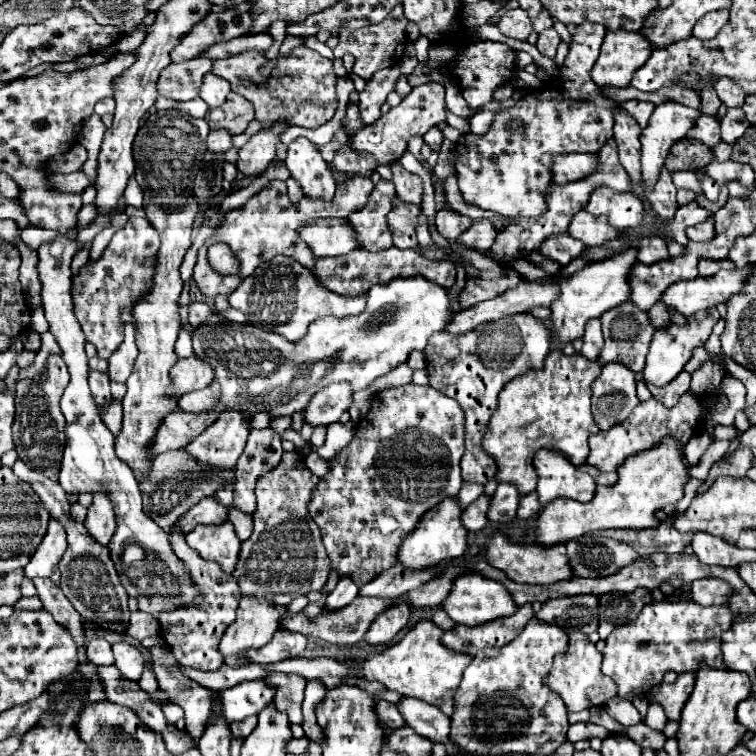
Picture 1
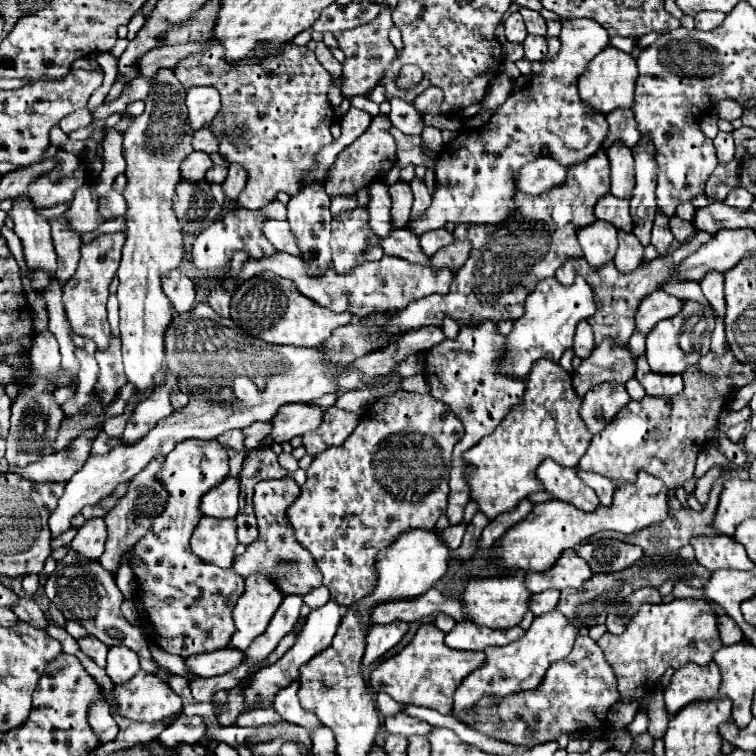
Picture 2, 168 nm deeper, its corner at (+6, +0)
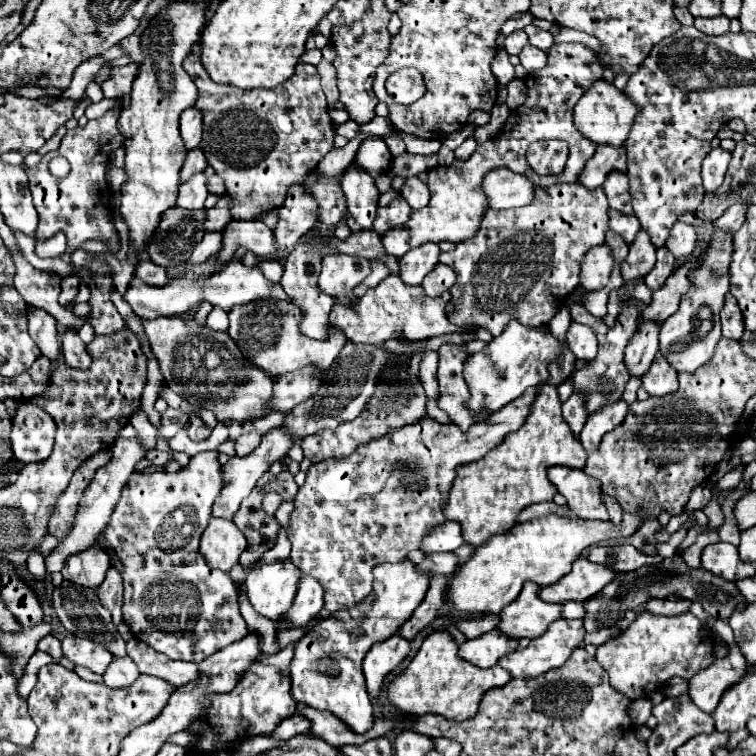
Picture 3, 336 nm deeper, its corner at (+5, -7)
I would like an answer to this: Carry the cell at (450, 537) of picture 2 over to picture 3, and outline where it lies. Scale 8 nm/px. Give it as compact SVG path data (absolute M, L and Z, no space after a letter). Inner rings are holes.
M430 553L422 563L416 565L418 571L428 575L452 575L458 567L458 557L454 553Z

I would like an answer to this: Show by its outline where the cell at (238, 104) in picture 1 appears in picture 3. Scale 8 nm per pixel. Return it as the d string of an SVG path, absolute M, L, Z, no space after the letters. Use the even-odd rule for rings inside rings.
M196 147L196 149L192 149L190 153L188 153L188 157L186 157L186 163L184 163L184 167L182 167L182 183L186 183L194 173L200 173L200 171L204 171L206 169L206 157L204 157L204 153Z

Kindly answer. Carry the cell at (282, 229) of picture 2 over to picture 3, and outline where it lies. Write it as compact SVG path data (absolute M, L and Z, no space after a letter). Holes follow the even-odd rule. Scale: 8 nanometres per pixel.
M230 221L228 227L222 231L222 249L216 257L216 269L222 271L226 263L234 259L240 249L250 249L252 253L274 259L278 253L274 251L274 235L272 229L262 221Z

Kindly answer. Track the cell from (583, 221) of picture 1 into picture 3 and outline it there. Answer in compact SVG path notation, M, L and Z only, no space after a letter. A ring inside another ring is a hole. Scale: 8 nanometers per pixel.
M598 245L586 253L580 271L580 287L586 291L598 291L608 283L610 271L614 267L612 251L606 245Z

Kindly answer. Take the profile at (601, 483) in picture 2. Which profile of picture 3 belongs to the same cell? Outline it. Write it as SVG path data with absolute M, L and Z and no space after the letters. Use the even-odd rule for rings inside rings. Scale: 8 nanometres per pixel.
M604 495L604 503L606 503L606 507L608 507L610 521L612 521L614 525L618 525L618 523L622 521L622 507L620 507L618 501L616 501L614 497L610 497L610 495Z

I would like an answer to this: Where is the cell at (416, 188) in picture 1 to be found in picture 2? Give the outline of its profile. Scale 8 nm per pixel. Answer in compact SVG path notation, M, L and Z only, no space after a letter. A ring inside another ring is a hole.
M397 180L395 184L389 186L389 194L393 200L393 224L395 228L405 228L409 222L409 212L413 204L413 192L409 182Z

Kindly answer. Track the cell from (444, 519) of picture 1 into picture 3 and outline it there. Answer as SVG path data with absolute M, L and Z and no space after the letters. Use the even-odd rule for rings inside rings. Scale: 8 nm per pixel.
M408 559L396 565L382 563L374 567L374 601L362 601L350 609L328 615L320 623L312 625L308 633L296 643L290 663L292 697L298 703L310 705L314 709L332 711L352 731L366 733L374 723L374 713L370 697L366 693L362 670L364 655L374 643L386 641L400 629L406 619L410 619L414 609L422 603L428 585L430 577L426 573L418 573L416 565Z

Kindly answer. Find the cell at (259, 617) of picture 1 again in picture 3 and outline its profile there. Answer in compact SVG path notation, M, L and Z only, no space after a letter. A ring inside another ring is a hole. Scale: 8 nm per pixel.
M290 559L252 569L246 579L252 607L270 621L278 621L292 607L300 577L302 573Z

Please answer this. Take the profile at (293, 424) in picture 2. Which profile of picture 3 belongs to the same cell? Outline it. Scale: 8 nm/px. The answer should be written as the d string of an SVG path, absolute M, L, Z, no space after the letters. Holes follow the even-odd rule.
M274 427L274 429L270 429L270 431L262 437L262 443L260 443L250 455L246 455L246 457L238 457L238 455L232 457L232 459L222 467L222 479L226 479L226 481L224 481L224 485L222 485L222 491L220 491L218 499L214 501L212 517L232 519L234 513L238 511L242 499L248 497L248 493L254 489L254 485L256 485L256 481L262 477L262 473L268 471L268 467L270 467L274 461L278 461L280 457L284 457L284 455L288 453L288 449L292 447L292 443L294 443L294 437L288 435L286 429Z

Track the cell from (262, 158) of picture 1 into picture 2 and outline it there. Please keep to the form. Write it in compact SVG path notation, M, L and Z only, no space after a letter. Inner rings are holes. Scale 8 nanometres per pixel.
M229 164L229 174L223 182L223 190L225 190L225 196L229 200L237 200L241 190L245 188L247 184L247 176L245 176L245 168L241 168L241 164Z

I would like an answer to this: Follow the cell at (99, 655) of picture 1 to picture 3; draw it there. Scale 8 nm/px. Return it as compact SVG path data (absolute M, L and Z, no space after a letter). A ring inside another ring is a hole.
M66 635L62 639L62 651L64 657L70 659L74 665L82 665L92 673L104 673L110 661L114 659L110 651L106 651L106 647L102 647L100 643L76 635Z

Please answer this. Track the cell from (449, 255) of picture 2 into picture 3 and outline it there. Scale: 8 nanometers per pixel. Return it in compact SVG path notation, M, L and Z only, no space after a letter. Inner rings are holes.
M436 265L434 271L430 271L422 283L422 289L428 297L438 297L444 291L448 291L456 281L456 273L448 265Z

